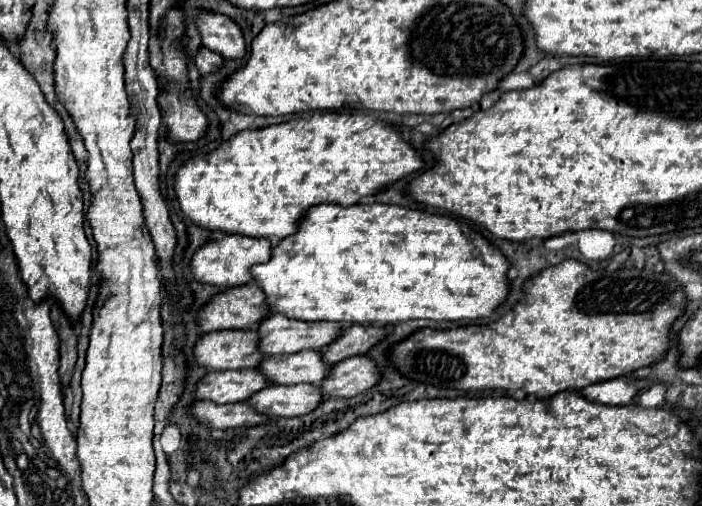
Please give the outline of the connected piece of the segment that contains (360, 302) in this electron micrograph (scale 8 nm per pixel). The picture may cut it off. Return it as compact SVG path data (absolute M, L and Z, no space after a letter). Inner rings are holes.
M355 203L349 207L341 205L315 205L309 207L309 211L299 219L297 231L285 239L279 239L279 243L271 251L271 259L267 263L257 263L251 267L251 277L253 281L261 287L265 295L265 305L271 309L271 313L283 313L293 319L321 319L321 321L341 321L341 323L397 323L397 321L409 321L409 319L435 319L435 321L457 321L457 319L479 319L479 317L489 317L495 307L505 299L507 295L507 259L493 247L489 245L487 239L481 235L475 235L469 227L465 233L461 231L459 223L445 217L445 215L435 215L435 213L425 213L417 209L403 209L397 205L383 205L383 203Z

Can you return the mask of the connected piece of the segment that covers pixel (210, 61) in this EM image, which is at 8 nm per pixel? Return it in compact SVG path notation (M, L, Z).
M201 45L201 47L197 49L197 53L195 53L195 65L197 65L199 73L203 73L203 75L215 71L215 69L221 65L221 61L223 61L221 55L209 51L209 49L203 47L203 45Z

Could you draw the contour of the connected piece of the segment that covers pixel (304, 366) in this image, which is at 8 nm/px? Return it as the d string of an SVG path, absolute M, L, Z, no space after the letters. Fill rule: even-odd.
M297 351L285 355L269 355L257 367L267 379L279 385L321 383L329 365L321 361L319 351Z

